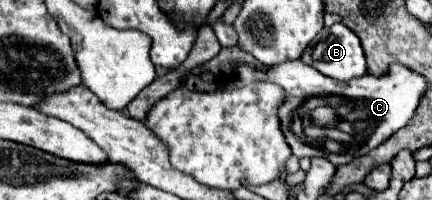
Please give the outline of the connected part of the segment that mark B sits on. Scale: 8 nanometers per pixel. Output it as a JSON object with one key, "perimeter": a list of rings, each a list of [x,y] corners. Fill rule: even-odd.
{"perimeter":[[[343,23],[325,27],[311,41],[301,61],[337,81],[349,81],[361,77],[363,73],[367,75],[367,63],[361,41]]]}

